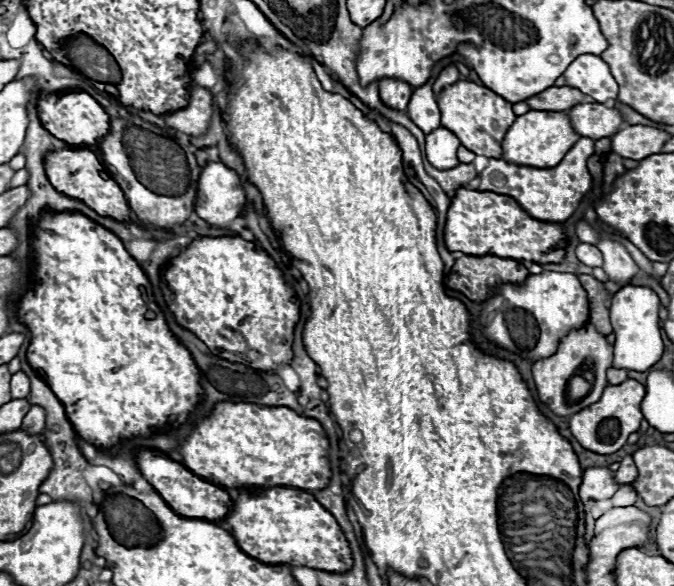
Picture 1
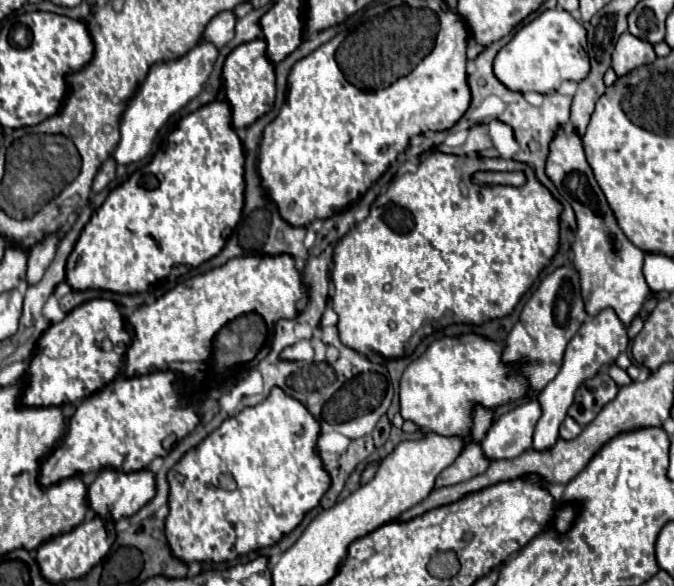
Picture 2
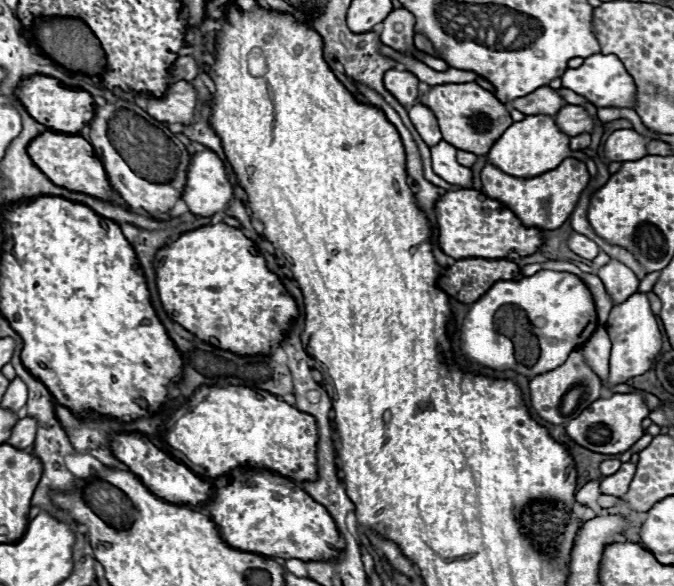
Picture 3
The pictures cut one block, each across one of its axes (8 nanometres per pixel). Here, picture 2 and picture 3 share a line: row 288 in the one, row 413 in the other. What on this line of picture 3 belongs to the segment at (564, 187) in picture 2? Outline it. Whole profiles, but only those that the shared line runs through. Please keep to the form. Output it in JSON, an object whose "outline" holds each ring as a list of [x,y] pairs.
{"outline":[[[640,392],[628,394],[612,394],[608,398],[600,398],[592,402],[578,418],[570,420],[566,426],[566,434],[580,446],[598,452],[598,454],[624,454],[630,446],[634,446],[642,436],[642,420],[648,416],[648,408]]]}

